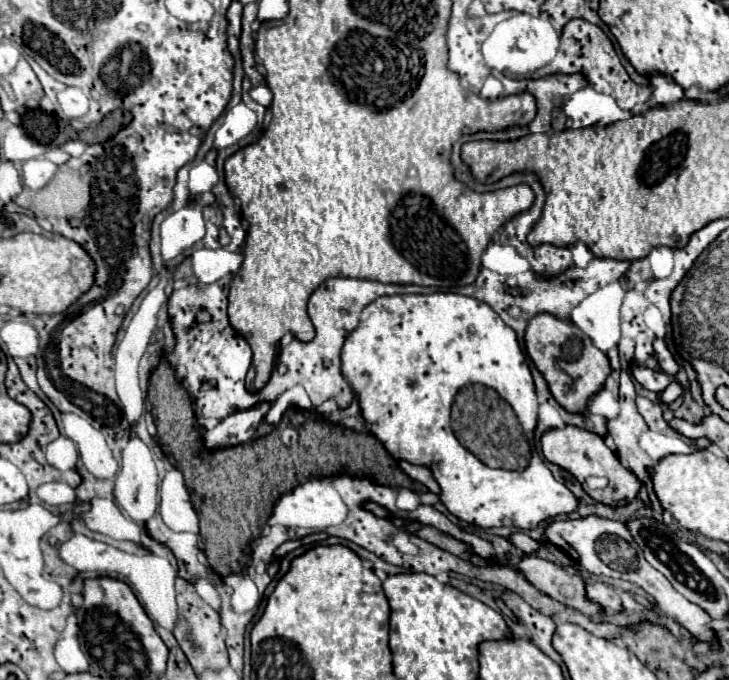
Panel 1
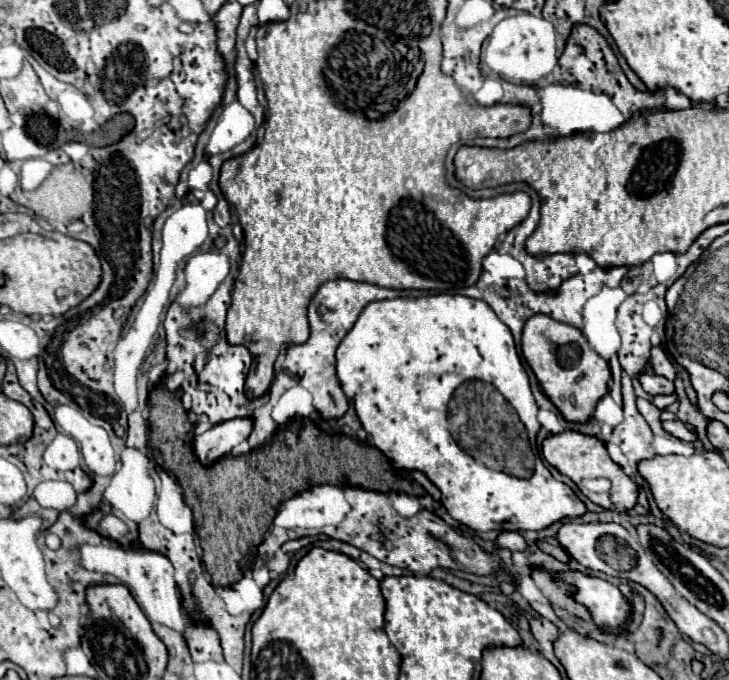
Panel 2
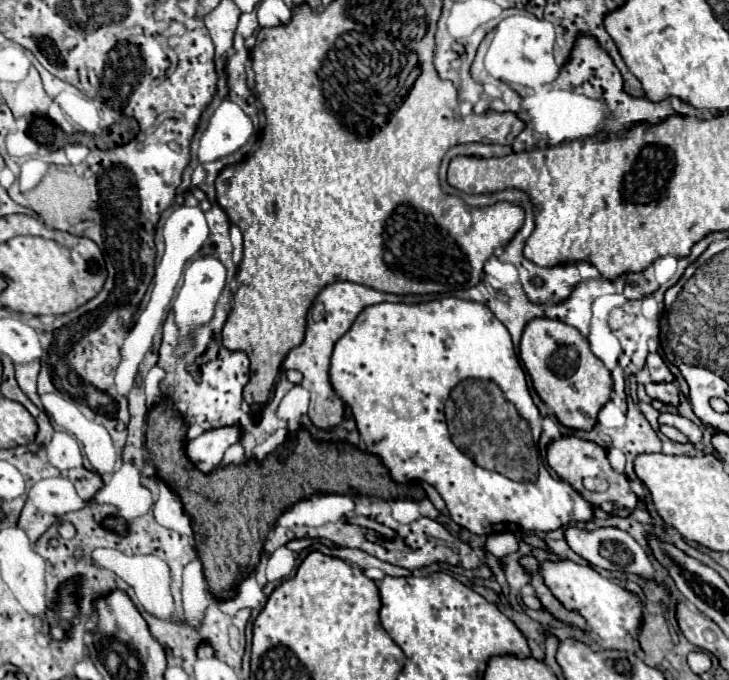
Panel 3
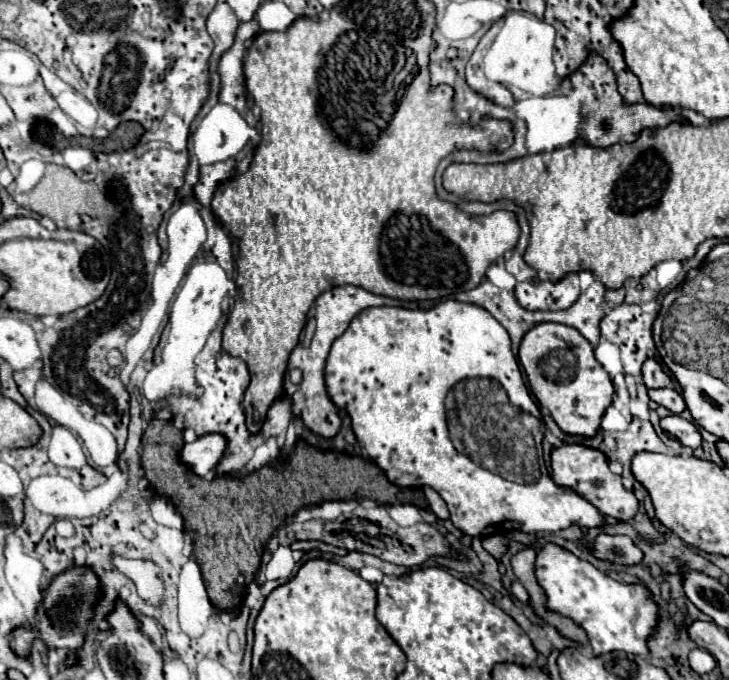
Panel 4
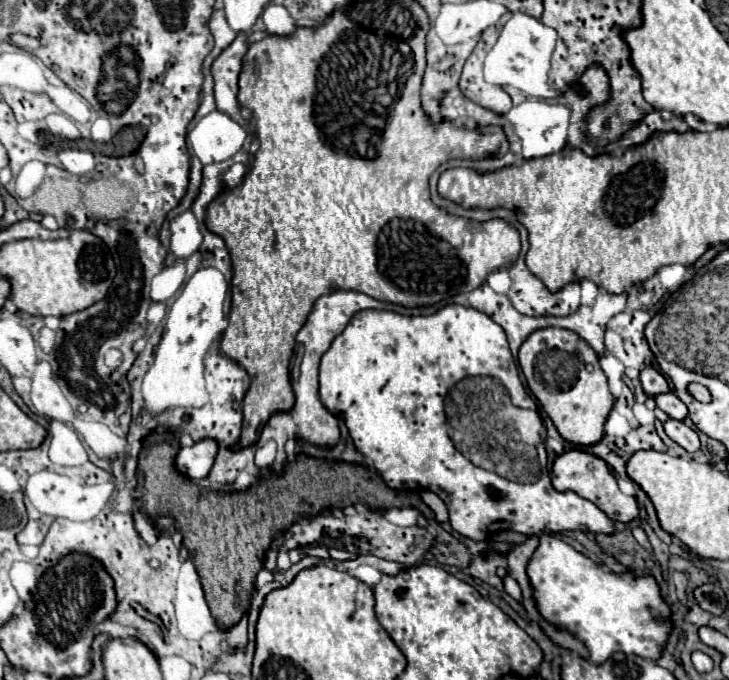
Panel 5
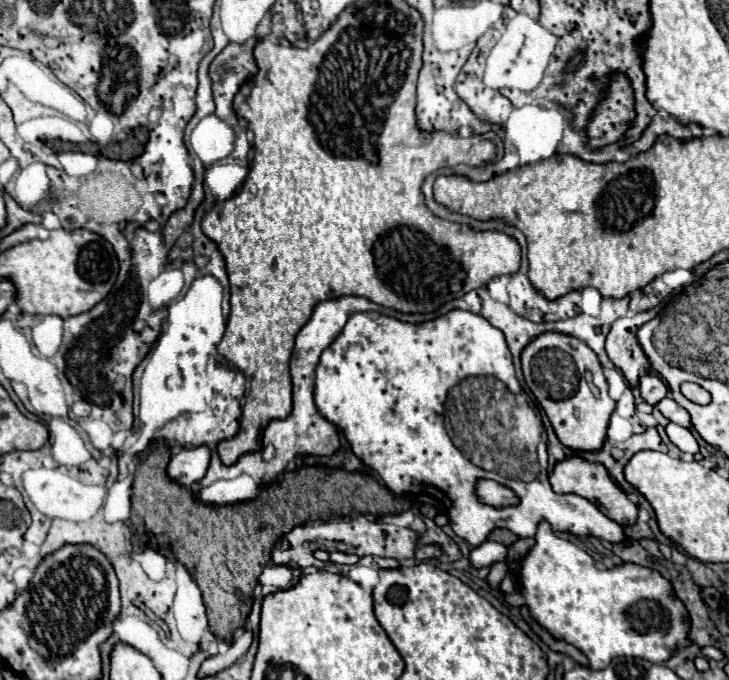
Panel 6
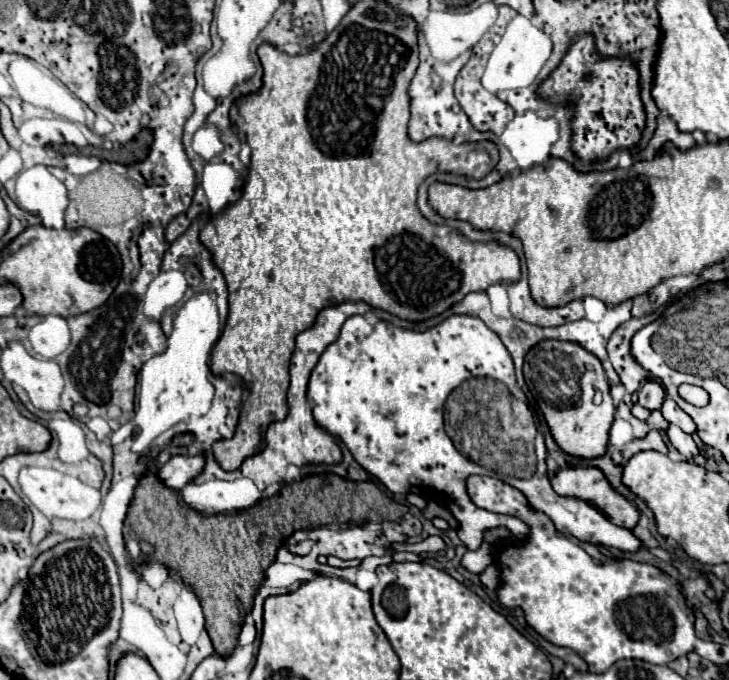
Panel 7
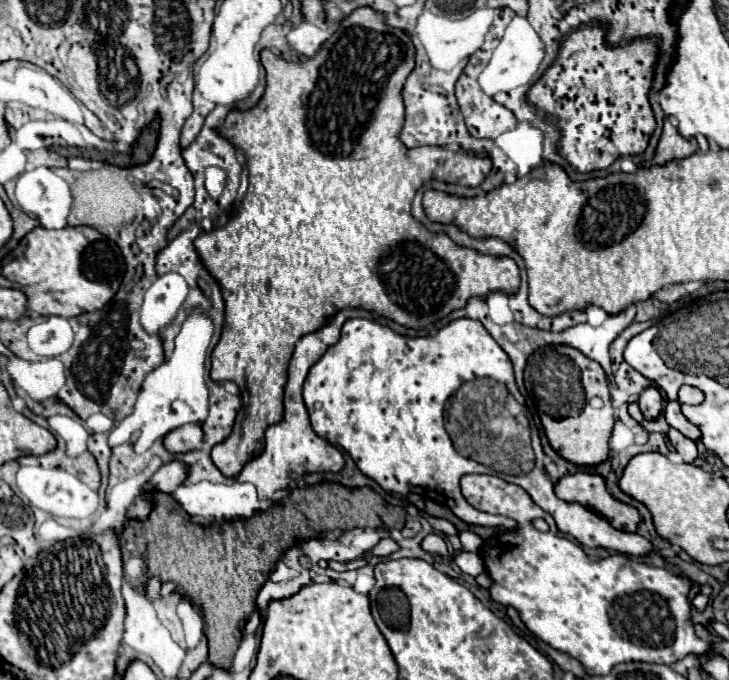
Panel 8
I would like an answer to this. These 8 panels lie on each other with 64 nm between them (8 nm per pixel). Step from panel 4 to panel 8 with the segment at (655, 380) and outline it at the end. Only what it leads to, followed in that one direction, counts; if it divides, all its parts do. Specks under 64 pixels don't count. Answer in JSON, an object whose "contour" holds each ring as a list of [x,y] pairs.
{"contour":[[[656,386],[644,388],[644,392],[638,398],[638,406],[646,418],[656,418],[662,410],[662,394]]]}

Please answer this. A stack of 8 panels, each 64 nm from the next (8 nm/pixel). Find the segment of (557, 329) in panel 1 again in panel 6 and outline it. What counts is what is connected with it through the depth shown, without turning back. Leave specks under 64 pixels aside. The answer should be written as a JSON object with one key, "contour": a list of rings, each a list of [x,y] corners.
{"contour":[[[542,332],[522,350],[522,372],[528,388],[544,408],[560,442],[572,450],[598,450],[606,440],[606,428],[616,402],[608,396],[608,384],[598,356],[578,338],[560,332]]]}

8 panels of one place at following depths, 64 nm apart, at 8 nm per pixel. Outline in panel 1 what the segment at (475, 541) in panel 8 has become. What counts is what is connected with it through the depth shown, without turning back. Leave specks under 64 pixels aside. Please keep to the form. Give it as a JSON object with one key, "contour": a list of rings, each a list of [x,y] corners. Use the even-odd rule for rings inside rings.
{"contour":[[[452,292],[396,294],[376,298],[366,308],[366,318],[344,342],[342,372],[350,380],[354,394],[360,398],[362,416],[366,422],[370,422],[370,432],[396,460],[402,458],[410,464],[422,464],[430,468],[436,482],[440,484],[442,504],[460,520],[482,528],[516,526],[526,530],[538,526],[538,522],[546,518],[570,514],[576,510],[578,500],[574,494],[566,488],[566,484],[554,480],[552,472],[540,458],[532,458],[528,468],[522,472],[490,468],[482,464],[470,450],[466,450],[452,432],[452,402],[458,390],[466,384],[484,384],[496,390],[514,408],[526,435],[532,435],[537,425],[538,400],[526,356],[518,344],[516,332],[506,326],[488,304]],[[410,382],[416,382],[416,388],[412,388]]]}

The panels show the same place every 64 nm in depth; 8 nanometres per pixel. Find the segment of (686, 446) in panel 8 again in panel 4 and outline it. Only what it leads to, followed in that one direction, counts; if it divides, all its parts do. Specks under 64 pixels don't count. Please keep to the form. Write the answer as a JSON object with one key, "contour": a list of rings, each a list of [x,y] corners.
{"contour":[[[666,416],[660,420],[660,426],[662,430],[674,434],[684,446],[690,446],[690,448],[698,448],[700,442],[702,442],[702,436],[700,436],[700,430],[694,422],[688,422],[680,416]]]}

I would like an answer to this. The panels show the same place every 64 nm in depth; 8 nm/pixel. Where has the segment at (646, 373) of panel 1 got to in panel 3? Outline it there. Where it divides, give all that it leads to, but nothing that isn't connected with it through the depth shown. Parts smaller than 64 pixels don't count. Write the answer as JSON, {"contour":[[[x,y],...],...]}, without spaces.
{"contour":[[[646,384],[646,394],[650,398],[658,398],[666,404],[678,404],[678,386],[676,384]]]}

